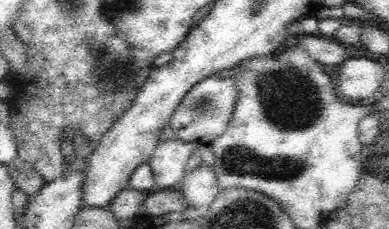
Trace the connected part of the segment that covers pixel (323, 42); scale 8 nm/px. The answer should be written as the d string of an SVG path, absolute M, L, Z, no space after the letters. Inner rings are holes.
M304 35L297 40L295 46L306 47L307 53L314 58L314 62L322 63L322 66L341 66L347 59L354 57L354 53L344 44L322 36Z

